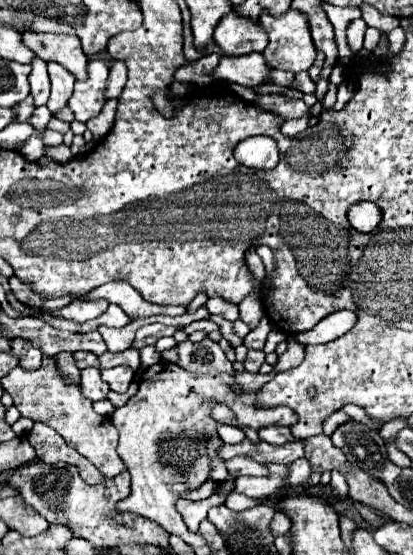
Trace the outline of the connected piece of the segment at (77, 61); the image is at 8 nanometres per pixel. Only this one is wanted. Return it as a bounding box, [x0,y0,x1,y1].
[22,31,88,79]

